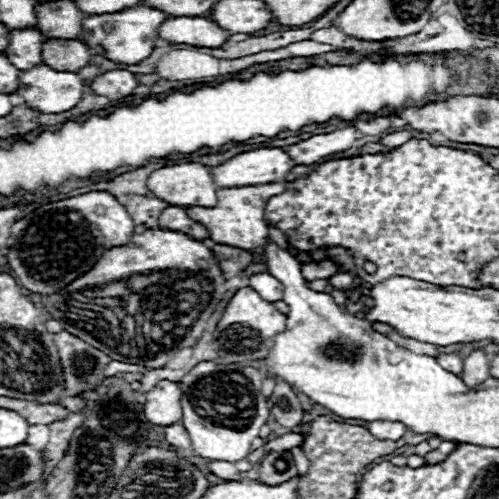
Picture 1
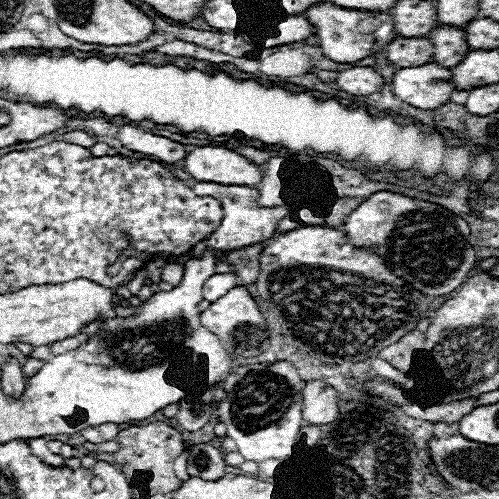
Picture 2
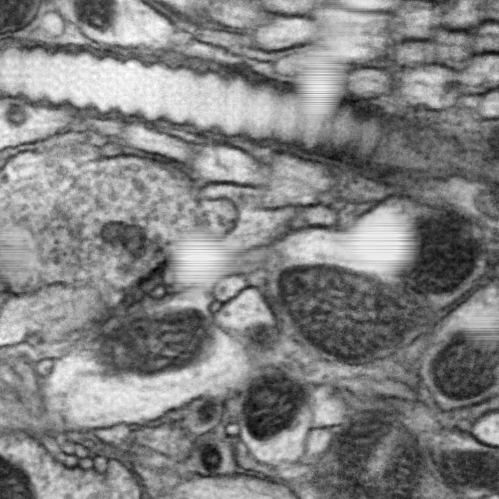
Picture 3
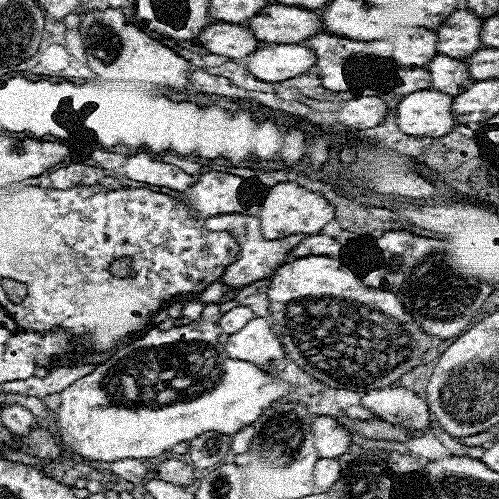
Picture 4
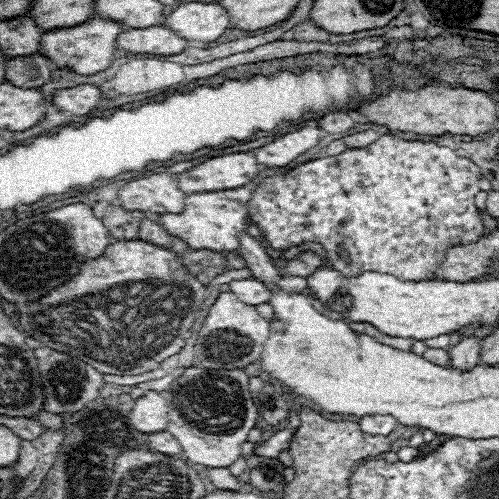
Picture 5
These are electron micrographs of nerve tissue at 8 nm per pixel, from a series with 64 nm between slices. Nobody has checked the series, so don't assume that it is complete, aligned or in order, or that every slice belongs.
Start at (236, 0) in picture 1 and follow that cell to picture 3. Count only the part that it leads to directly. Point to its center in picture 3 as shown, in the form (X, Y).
(235, 11)

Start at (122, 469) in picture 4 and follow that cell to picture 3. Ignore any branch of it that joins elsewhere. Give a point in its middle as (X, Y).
(118, 435)

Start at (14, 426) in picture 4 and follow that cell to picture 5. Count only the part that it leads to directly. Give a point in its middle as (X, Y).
(492, 349)

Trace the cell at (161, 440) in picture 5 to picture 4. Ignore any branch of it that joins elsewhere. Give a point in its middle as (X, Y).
(327, 471)

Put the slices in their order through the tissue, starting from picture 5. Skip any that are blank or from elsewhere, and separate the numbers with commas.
5, 1, 2, 3, 4

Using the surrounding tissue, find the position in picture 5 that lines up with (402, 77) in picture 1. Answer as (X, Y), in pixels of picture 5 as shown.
(373, 74)

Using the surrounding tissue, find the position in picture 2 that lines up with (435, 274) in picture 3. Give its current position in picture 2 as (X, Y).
(421, 271)

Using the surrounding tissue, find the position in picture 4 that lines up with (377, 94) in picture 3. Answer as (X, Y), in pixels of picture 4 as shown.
(382, 123)

